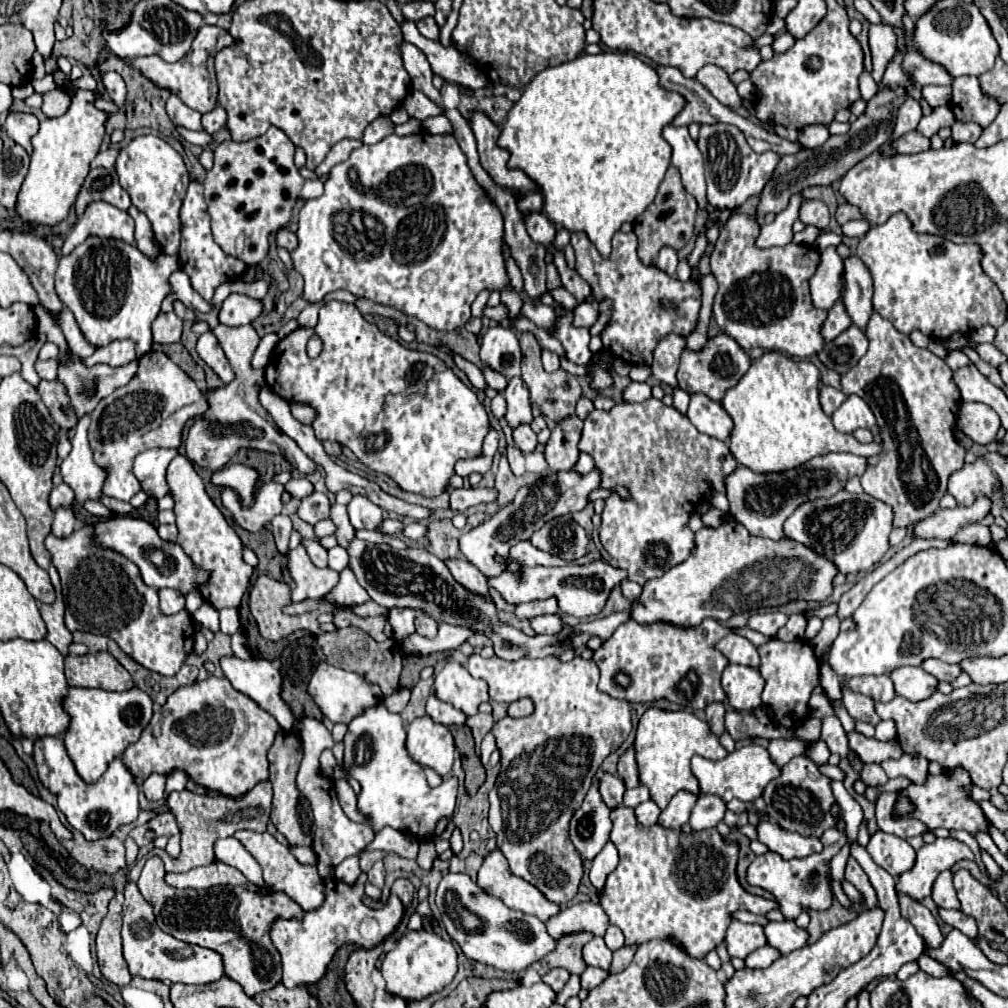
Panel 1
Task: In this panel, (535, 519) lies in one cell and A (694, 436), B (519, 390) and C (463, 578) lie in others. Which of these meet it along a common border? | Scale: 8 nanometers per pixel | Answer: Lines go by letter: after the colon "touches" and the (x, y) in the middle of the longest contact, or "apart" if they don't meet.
A: touches (601, 475)
B: apart
C: touches (476, 568)

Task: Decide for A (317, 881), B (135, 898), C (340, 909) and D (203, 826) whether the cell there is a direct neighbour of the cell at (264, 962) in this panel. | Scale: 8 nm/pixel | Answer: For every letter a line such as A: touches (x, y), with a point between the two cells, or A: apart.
A: touches (290, 898)
B: touches (174, 936)
C: touches (274, 943)
D: touches (163, 863)

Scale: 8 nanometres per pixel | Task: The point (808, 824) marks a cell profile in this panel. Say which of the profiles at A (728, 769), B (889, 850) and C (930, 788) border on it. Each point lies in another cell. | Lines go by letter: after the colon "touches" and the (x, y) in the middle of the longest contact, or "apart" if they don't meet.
A: touches (770, 781)
B: apart
C: apart

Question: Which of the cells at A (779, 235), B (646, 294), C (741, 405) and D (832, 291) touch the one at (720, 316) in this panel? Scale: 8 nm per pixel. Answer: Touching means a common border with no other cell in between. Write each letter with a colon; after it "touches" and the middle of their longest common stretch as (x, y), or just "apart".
A: touches (768, 247)
B: touches (710, 257)
C: touches (787, 354)
D: touches (810, 289)

